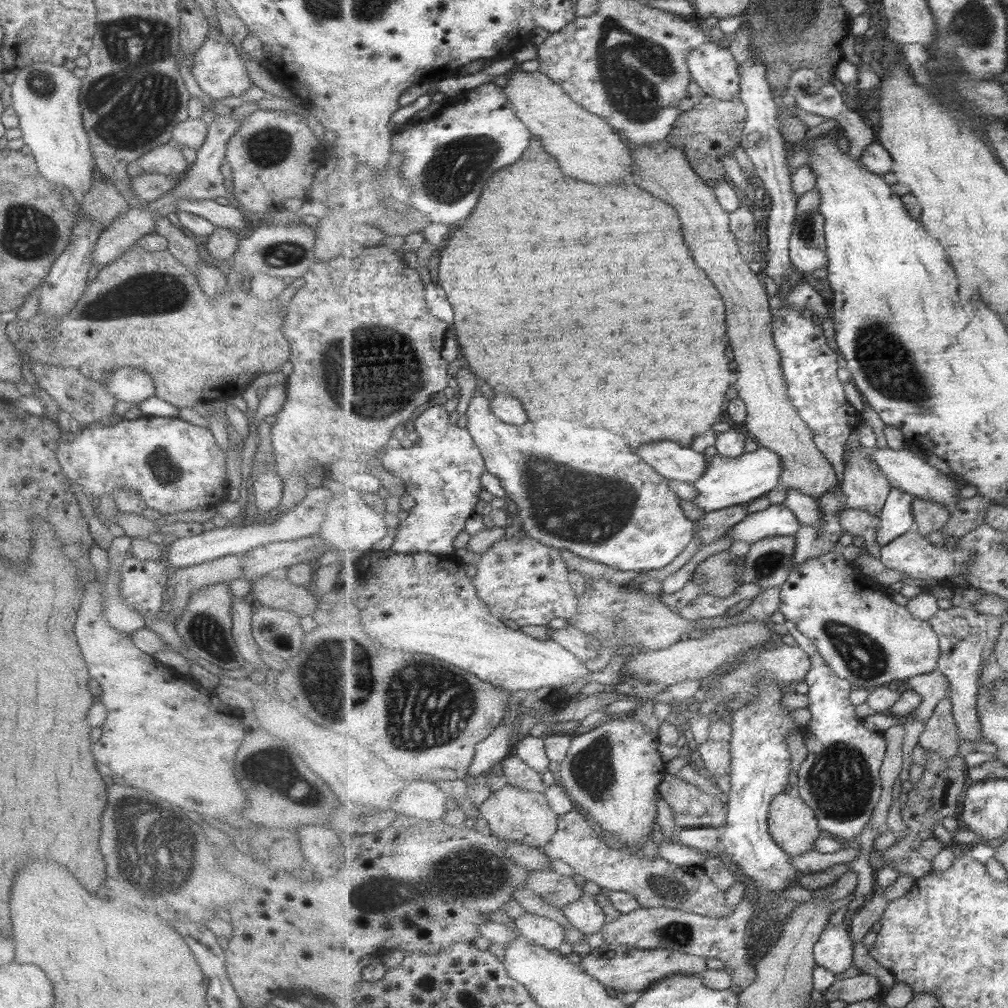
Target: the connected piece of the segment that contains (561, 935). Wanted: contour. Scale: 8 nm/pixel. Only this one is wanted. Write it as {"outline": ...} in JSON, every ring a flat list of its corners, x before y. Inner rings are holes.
{"outline":[[524,911,515,922,519,933,539,946,557,950,559,946,563,946,563,942,566,942,564,926,547,916,537,916,537,914]]}

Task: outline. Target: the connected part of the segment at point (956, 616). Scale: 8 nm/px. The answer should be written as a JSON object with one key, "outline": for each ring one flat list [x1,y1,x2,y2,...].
{"outline":[[951,607,948,610,939,610,928,622,940,639,942,656,939,659,938,670,948,677,951,684,950,698,953,701,955,720,960,728,960,738,963,741,979,742,982,737,977,700,981,692,979,675,984,666,983,652,989,640,987,620,974,607]]}

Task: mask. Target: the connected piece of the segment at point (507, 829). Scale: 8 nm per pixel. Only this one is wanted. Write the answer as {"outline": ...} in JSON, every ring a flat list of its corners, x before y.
{"outline":[[505,785,503,789,492,791,491,796,480,806,482,818,488,823,488,831,496,837,501,836,508,842,515,840,533,848,542,849,551,842,558,831,560,815,547,804,543,792,533,792]]}

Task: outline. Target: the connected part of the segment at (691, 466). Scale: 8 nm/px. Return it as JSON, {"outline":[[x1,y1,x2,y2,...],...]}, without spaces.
{"outline":[[673,441,645,444,637,452,661,476,690,483,697,482,701,474,707,472,710,459,706,453,699,453,693,447,684,447]]}

